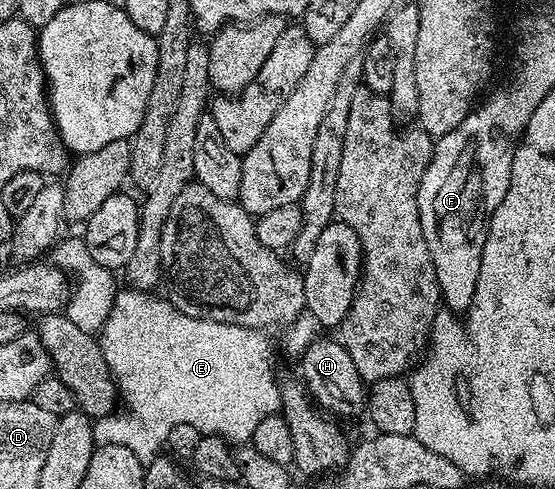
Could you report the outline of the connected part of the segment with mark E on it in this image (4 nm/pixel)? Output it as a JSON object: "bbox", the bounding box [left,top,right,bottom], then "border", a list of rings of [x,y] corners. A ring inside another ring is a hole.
{"bbox":[52,237,281,464],"border":[[[84,237],[58,241],[52,247],[52,254],[52,265],[64,270],[71,279],[69,303],[63,313],[82,332],[96,335],[97,330],[101,330],[99,341],[103,360],[107,360],[107,368],[111,368],[111,376],[117,381],[120,401],[129,405],[129,414],[114,412],[94,421],[93,440],[97,446],[126,446],[139,456],[141,463],[148,464],[158,457],[160,450],[157,449],[165,446],[167,432],[171,432],[175,424],[192,424],[203,432],[245,430],[245,434],[251,436],[255,432],[255,422],[280,411],[281,400],[276,393],[261,394],[265,374],[273,370],[273,358],[265,354],[269,350],[269,342],[265,339],[268,337],[262,331],[187,316],[164,297],[156,298],[153,292],[124,288],[117,294],[114,271],[91,260]]]}

